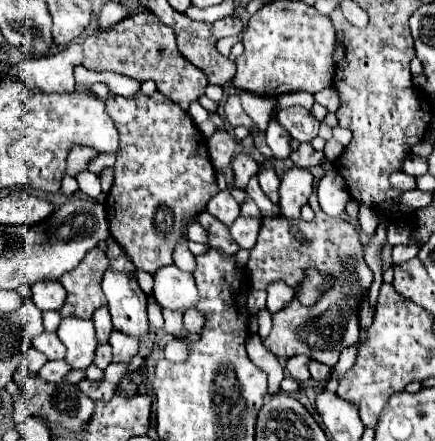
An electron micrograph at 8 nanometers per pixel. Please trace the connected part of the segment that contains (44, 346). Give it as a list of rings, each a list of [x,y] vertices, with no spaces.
[[[42,331],[40,335],[36,335],[36,337],[32,339],[32,345],[34,345],[40,353],[44,353],[48,359],[64,359],[66,349],[64,349],[64,345],[60,343],[60,339],[58,339],[56,333]]]

